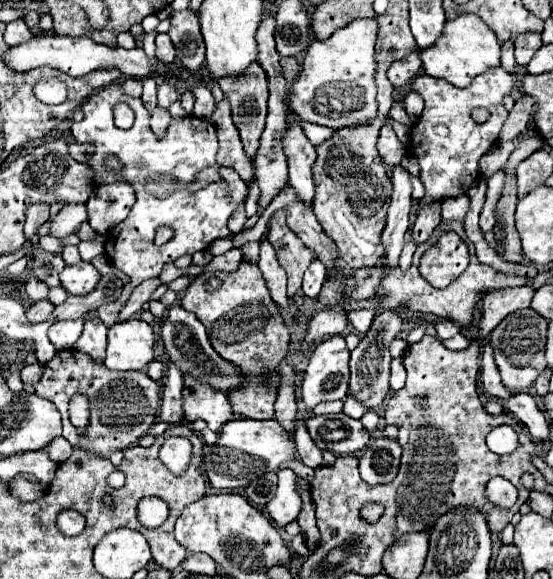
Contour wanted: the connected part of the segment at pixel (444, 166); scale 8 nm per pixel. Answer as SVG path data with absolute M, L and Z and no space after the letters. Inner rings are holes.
M494 67L478 75L466 89L458 89L452 83L430 75L418 75L412 81L410 89L420 93L424 99L424 111L414 123L416 127L410 135L410 153L418 159L420 181L426 189L424 197L416 201L416 211L420 211L424 205L466 195L472 183L476 183L476 177L480 177L478 161L498 143L500 129L508 119L504 97L512 95L514 81L512 75L502 67ZM478 107L484 107L492 113L486 123L476 123L472 119L472 109Z

